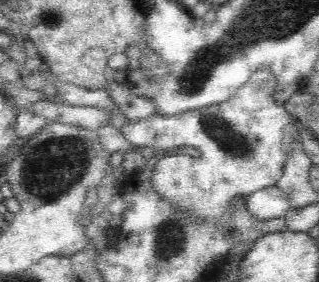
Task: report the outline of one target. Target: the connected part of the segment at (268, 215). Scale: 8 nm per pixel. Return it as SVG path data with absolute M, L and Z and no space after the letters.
M269 186L244 197L249 215L257 221L269 221L284 218L289 211L289 201L285 193L277 186Z

